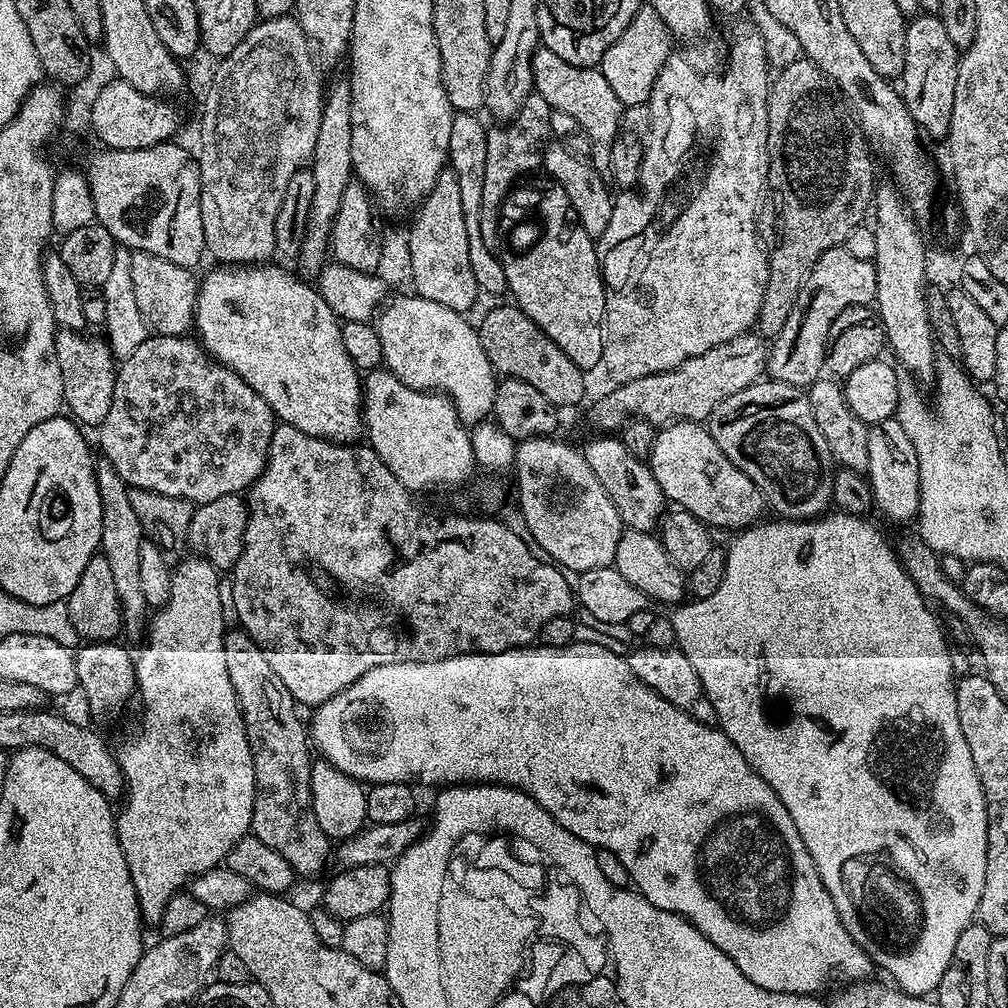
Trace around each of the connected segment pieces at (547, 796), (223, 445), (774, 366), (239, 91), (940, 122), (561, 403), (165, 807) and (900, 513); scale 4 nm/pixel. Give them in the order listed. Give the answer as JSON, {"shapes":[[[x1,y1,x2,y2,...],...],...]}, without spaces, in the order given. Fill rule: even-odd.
{"shapes":[[[573,642,564,648,546,648,543,646,525,646,511,648,505,652,467,652,461,656,447,656,441,660,399,660,393,664,383,664,371,668,358,682,354,682,346,690,334,694,334,698,315,709,310,720,310,740,315,751,328,763,333,764,342,774,352,776,365,785,398,782,406,784,421,780,424,784,435,786,455,786,457,784,505,784,507,788,519,788,542,810,546,810,558,823,566,826,570,834,578,834,582,842,591,844,599,850,605,848,610,854,618,854,618,862,626,866,632,875,635,891,645,896,660,910,670,910,682,918,686,918,703,934,718,950,722,950,758,986,767,992,787,992,790,996,813,996,828,983,840,983,840,986,851,986,864,982,874,972,874,965,862,950,850,938,846,926,842,926,842,918,834,906,834,898,826,890,822,878,818,874,818,866,814,858,810,858,810,850,806,850,806,842,802,842,802,834,798,834,798,826,794,826,794,818,790,818,790,810,782,806,782,798,770,790,770,786,742,758,738,746,728,740,728,735,719,727,709,726,690,718,682,710,670,706,650,686,638,682,634,678,634,670,630,670,627,659,603,646]],[[150,334,146,342,142,342,142,346,134,350,134,354,119,361,114,382,114,398,110,398,110,410,103,422,98,425,98,432,100,432,100,448,104,451,101,452,103,459,108,460,110,466,114,466,114,470,118,470,118,474,129,488,166,494,179,500,189,500,193,506,199,506,206,502,214,502,214,498,235,496,252,487,252,483,262,474,268,461,268,454,272,450,272,435,278,421,266,398,262,398,262,394,255,392,233,368,213,360,195,339,192,339,193,341,188,339,184,336]],[[847,247,826,250,809,274,798,302,786,318,786,326,771,341,767,375,801,390,821,379,826,368,826,349,830,326,842,310,853,304,871,305,876,299,876,266,873,261,854,258],[821,371,821,372,820,372]],[[292,14,287,16,279,16,273,20,261,19,256,25,253,26,246,39,244,39,243,42,240,43,240,45,238,45,238,47,236,47,229,56,223,57,223,59,221,59,217,64,220,65,217,66,216,73,212,76,212,85,209,86,208,93,204,96,204,113,200,116,200,152,198,151,198,163,200,166,200,209,202,210,204,247,209,257,212,255,213,258,216,259,216,262,219,262,224,266,251,266,253,264,263,264,271,261,273,257,277,255,276,239,274,238,274,222,278,218,278,210,282,206,282,198,286,198,286,186,290,186,290,178,294,178,294,174,301,171,301,169,303,169,305,165,311,161,312,155,314,154,314,142,318,142,318,126,322,122,322,114,324,113,324,93,326,91,326,84,325,81,320,81,321,65,318,63,318,57,310,41,306,38,306,34,302,30,299,20,297,20,295,15]],[[939,15,913,16,907,21,907,26,906,66,902,73,904,105,925,137,933,136,943,141,950,130,950,114,954,114,954,86,962,52,954,46,954,42,950,42,946,26,942,26]],[[515,303,500,304,478,320,482,350,501,377,530,382,557,410,572,408,584,396,585,369,578,367]],[[203,555,189,557,189,560,175,565,170,598,151,617,143,641,144,649,135,653,136,690,144,713,136,729,114,748,126,789,122,797,124,809,115,813,116,833,138,894,140,919,145,925,152,926,159,925,166,902,170,902,170,898,193,876,217,867,228,851,243,836,249,835,256,797,254,758,246,738,244,713,238,706,234,686,230,686,230,673,226,671,226,623,218,598,222,576]],[[896,419,878,422,868,430,870,462,866,479,872,489,875,507,880,507,892,520,908,520,920,510,920,483,918,482,918,454]]]}

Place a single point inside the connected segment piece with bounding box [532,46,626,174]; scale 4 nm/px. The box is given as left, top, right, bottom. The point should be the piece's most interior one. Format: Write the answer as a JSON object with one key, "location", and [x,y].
{"location":[582,93]}

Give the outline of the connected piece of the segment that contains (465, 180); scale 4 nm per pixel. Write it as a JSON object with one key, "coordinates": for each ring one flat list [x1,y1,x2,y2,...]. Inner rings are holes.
{"coordinates":[[456,112,450,122,450,146,448,147,448,164,450,171,458,178,458,190,462,193,462,214,466,218,466,234,470,238,470,268,474,270,474,282,481,293,489,292,492,296,505,295,508,292,504,260,496,257,497,253,482,242,480,229,480,211,482,210,482,186,486,175,486,138,488,128,480,121,481,117,474,112]]}

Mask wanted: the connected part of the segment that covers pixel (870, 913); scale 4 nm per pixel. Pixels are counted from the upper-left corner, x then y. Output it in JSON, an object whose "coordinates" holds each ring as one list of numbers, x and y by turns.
{"coordinates":[[874,848,874,870,868,868,864,856,850,858,848,870,840,868,840,889,844,897,852,904,852,912,856,916,864,936,869,942,891,956,904,956,911,952,923,937,924,922,928,920,926,912,918,912,918,892,914,890,914,882,904,878,903,866,898,870,892,864,893,854,886,854,886,850]]}

